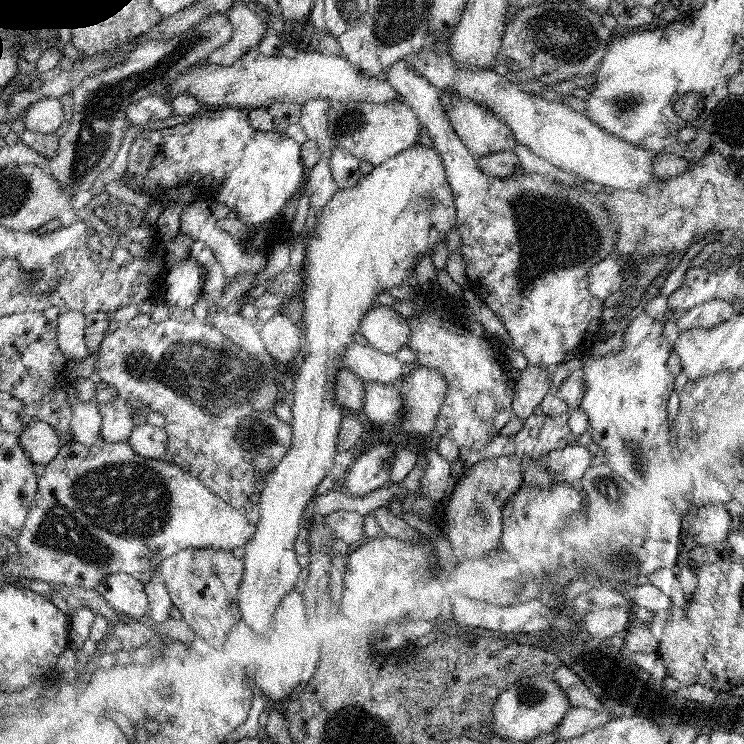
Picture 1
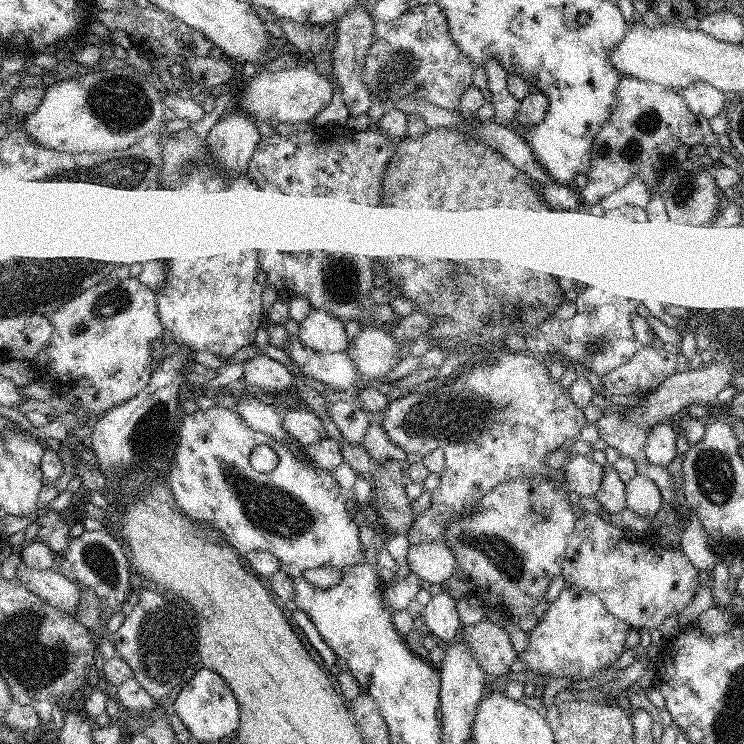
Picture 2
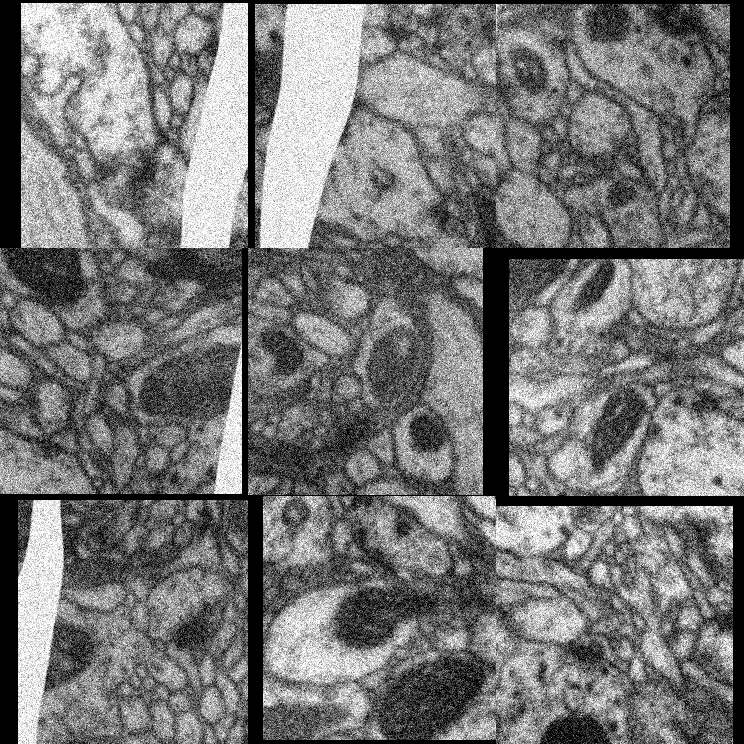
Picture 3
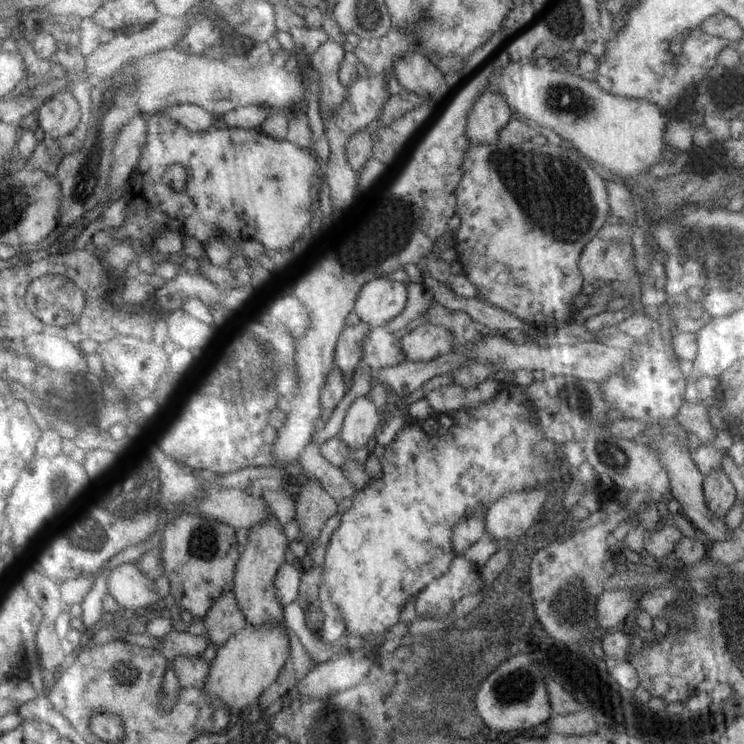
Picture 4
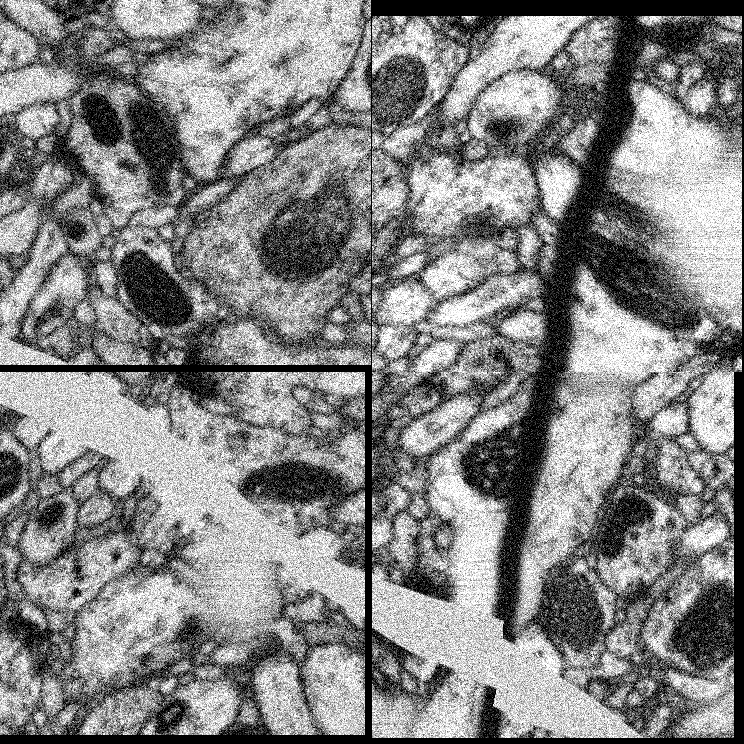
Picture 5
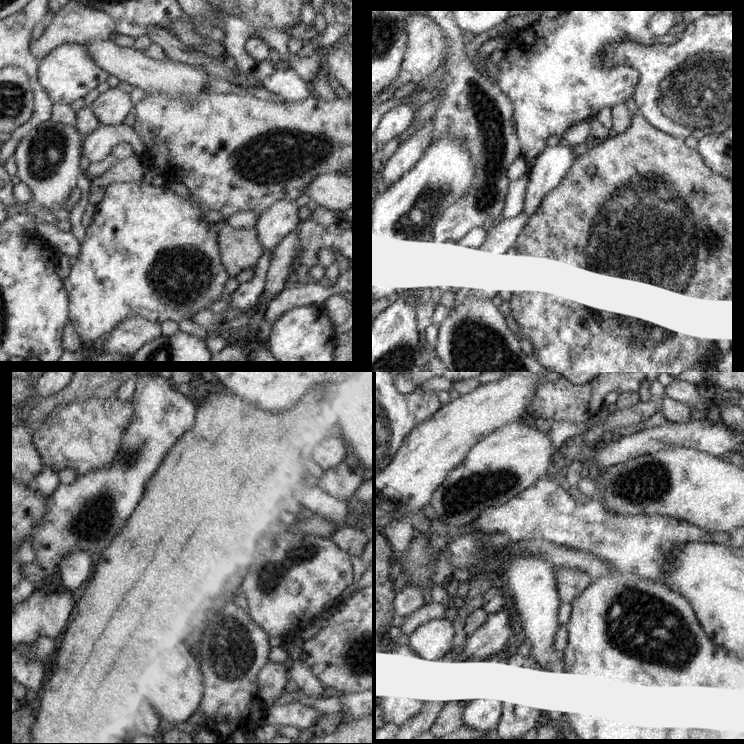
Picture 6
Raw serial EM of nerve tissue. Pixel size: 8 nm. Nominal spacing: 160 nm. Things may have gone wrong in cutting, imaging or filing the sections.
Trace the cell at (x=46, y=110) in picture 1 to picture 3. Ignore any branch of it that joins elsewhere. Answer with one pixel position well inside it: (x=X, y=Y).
(x=483, y=134)

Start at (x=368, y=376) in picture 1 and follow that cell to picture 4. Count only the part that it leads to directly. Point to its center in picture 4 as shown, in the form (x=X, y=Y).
(x=382, y=348)

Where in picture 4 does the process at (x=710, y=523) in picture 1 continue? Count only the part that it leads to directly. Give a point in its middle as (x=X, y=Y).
(x=719, y=492)

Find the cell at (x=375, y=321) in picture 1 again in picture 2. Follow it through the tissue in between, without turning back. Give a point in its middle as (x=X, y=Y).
(x=318, y=330)

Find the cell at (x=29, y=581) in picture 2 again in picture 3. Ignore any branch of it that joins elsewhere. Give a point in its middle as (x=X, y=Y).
(x=317, y=331)

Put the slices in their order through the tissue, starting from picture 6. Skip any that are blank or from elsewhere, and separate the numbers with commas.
6, 5, 2, 3, 4, 1

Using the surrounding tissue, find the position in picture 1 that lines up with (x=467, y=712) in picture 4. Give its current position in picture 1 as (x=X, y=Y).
(x=489, y=713)

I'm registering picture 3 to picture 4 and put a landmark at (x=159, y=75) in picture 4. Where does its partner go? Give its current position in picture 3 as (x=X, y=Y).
(x=376, y=81)

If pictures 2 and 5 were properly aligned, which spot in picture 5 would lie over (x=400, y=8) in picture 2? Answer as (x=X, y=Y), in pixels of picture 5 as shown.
(x=397, y=36)

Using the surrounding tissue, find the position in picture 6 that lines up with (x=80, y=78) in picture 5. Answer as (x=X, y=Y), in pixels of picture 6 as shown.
(x=438, y=76)

